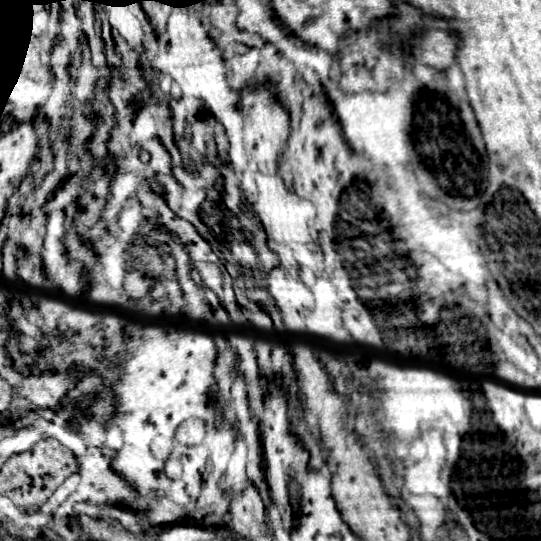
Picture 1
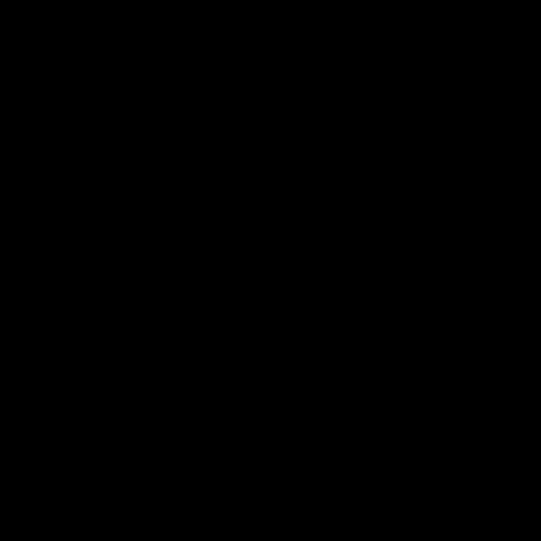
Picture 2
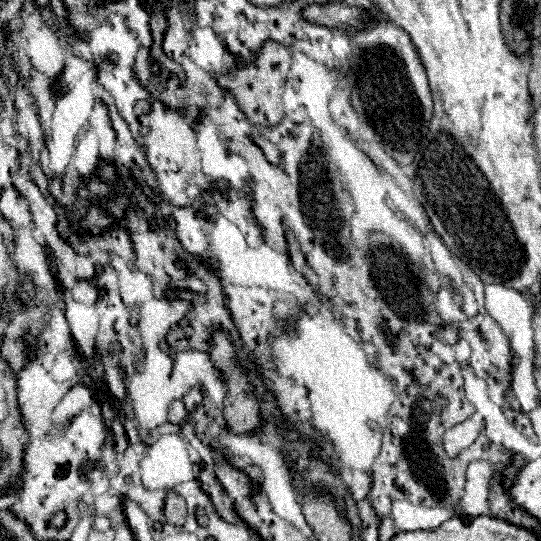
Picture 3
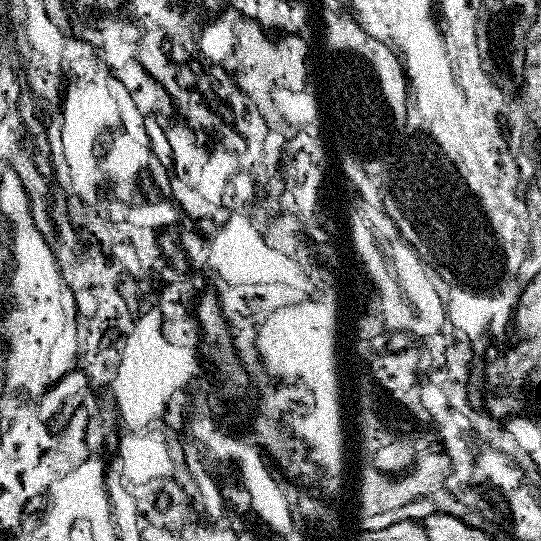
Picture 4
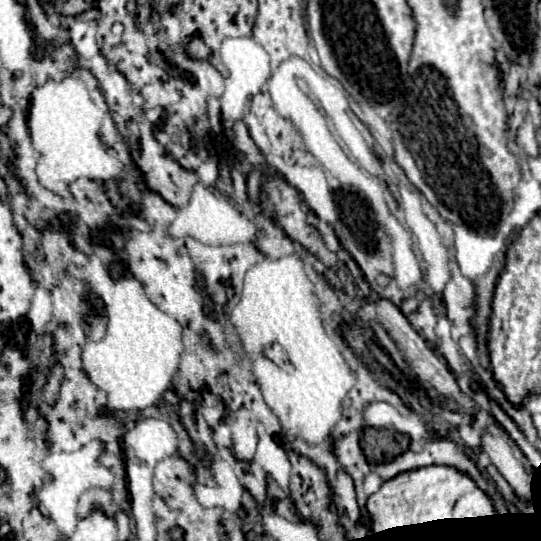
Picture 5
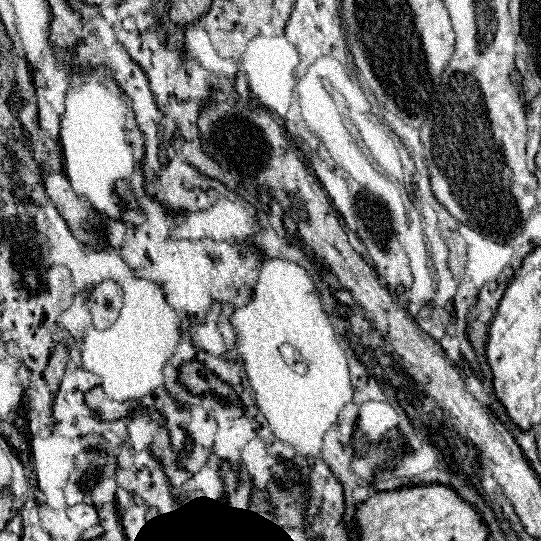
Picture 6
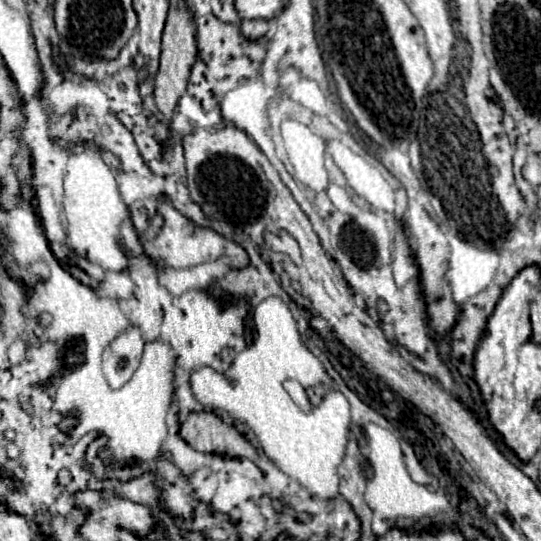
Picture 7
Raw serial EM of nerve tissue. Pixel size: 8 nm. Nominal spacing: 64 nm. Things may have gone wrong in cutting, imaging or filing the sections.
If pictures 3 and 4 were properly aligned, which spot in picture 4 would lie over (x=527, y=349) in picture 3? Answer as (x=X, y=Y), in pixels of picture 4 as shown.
(x=500, y=362)

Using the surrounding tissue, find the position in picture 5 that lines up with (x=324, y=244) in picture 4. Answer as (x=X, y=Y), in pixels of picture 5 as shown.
(x=289, y=200)

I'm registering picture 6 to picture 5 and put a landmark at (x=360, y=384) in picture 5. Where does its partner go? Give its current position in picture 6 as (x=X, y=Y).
(x=369, y=391)

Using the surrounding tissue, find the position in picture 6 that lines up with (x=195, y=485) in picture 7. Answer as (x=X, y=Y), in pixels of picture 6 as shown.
(x=189, y=433)

